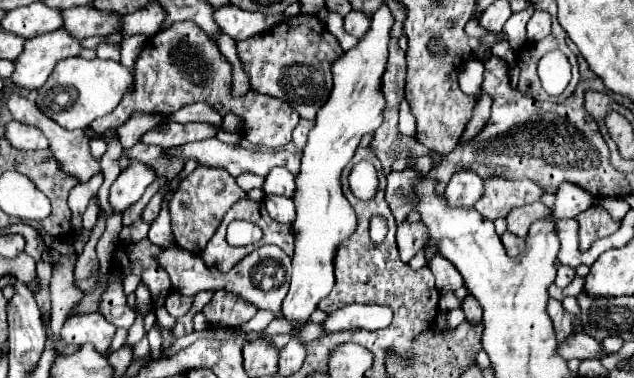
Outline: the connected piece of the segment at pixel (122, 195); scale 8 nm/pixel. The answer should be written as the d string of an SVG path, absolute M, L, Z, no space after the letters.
M130 161L130 167L120 173L120 177L110 187L110 207L114 213L124 213L132 207L146 191L146 187L156 179L154 171L138 161Z

